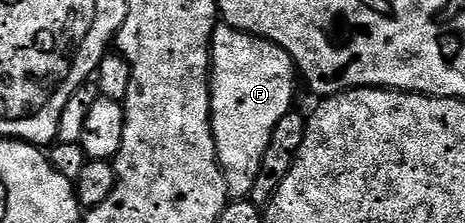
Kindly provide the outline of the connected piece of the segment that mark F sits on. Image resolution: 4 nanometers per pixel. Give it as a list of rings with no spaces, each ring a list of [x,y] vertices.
[[[216,26],[211,38],[211,132],[232,200],[243,201],[250,196],[277,121],[292,114],[295,79],[297,83],[295,62],[285,49],[244,31]]]

